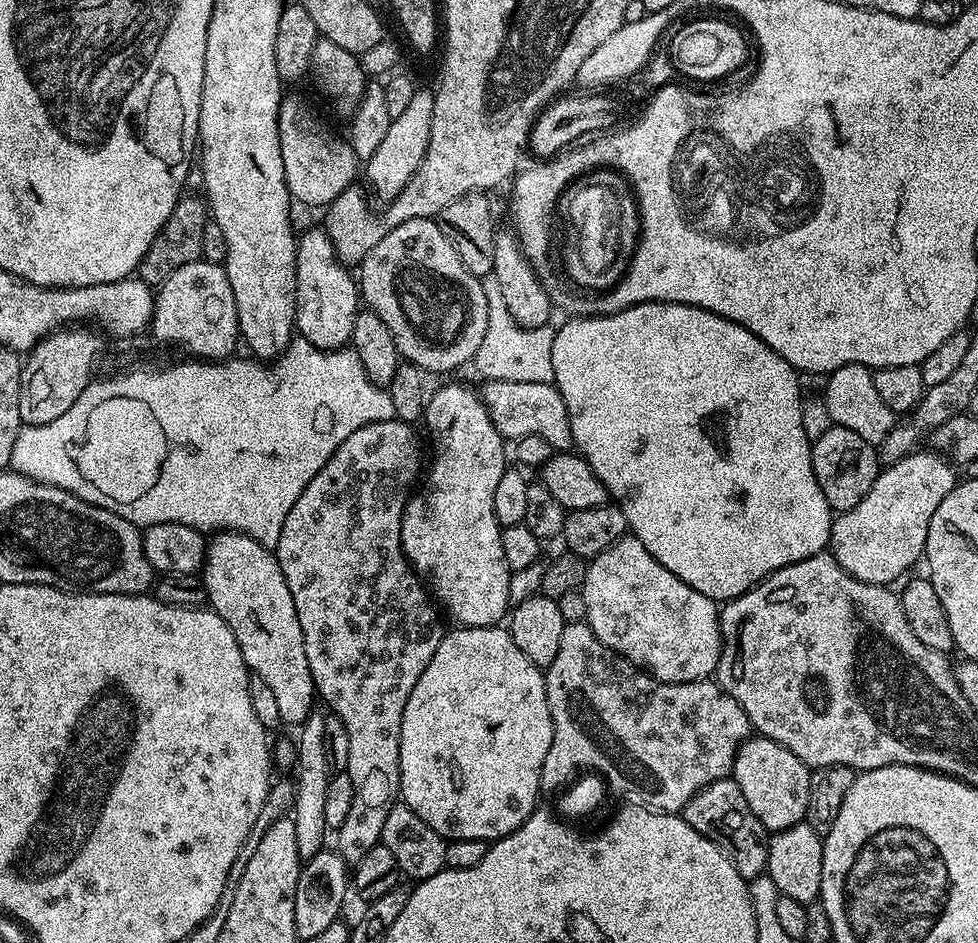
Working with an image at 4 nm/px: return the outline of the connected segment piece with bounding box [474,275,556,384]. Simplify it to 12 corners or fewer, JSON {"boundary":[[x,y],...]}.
{"boundary":[[496,276],[474,361],[485,381],[542,382],[554,374],[556,328],[510,318]]}

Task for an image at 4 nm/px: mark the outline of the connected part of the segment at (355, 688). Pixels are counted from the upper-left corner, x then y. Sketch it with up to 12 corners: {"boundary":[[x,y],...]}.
{"boundary":[[413,425],[354,430],[274,555],[350,734],[357,864],[400,794],[402,710],[444,637],[404,556]]}

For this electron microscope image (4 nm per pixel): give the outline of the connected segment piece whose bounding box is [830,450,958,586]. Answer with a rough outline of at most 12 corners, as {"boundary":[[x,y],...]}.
{"boundary":[[941,453],[887,465],[833,519],[832,557],[892,586],[958,483]]}

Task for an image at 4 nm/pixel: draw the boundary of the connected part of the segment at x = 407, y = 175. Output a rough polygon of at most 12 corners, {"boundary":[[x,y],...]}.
{"boundary":[[417,87],[367,160],[371,195],[393,200],[414,178],[434,122]]}

